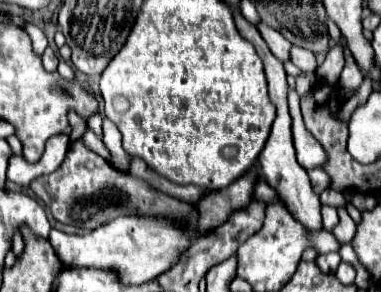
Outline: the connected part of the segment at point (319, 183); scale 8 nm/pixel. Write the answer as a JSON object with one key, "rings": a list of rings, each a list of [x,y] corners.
{"rings":[[[317,166],[315,170],[311,168],[311,170],[307,170],[307,172],[309,172],[309,176],[311,176],[311,186],[313,186],[313,190],[315,190],[317,194],[321,194],[325,188],[331,186],[331,178],[329,178],[329,174],[325,172],[325,168]]]}

